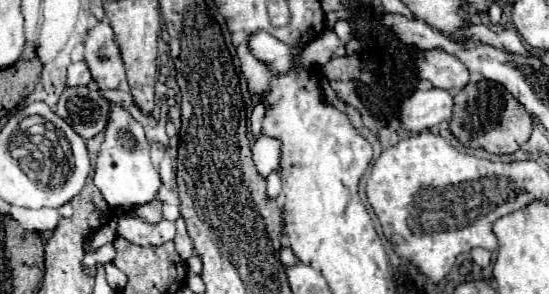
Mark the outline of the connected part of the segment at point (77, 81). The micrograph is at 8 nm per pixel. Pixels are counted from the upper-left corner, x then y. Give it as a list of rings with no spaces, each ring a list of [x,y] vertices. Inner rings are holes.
[[[83,60],[69,66],[69,70],[67,70],[67,86],[71,86],[71,88],[87,86],[89,82],[91,82],[91,74],[87,72],[87,64],[83,64]]]

